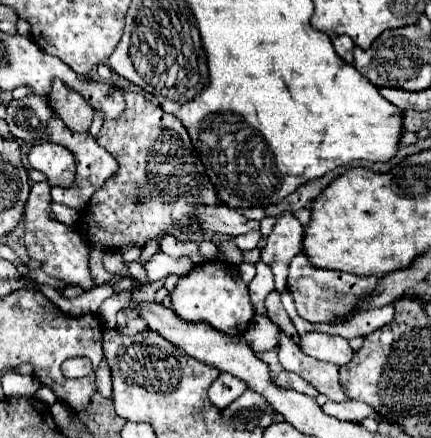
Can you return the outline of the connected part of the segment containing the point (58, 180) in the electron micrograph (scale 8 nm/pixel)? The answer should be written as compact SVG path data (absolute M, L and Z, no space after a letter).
M34 144L28 154L28 160L34 170L40 170L46 176L50 186L68 188L76 180L76 160L72 152L60 144Z

